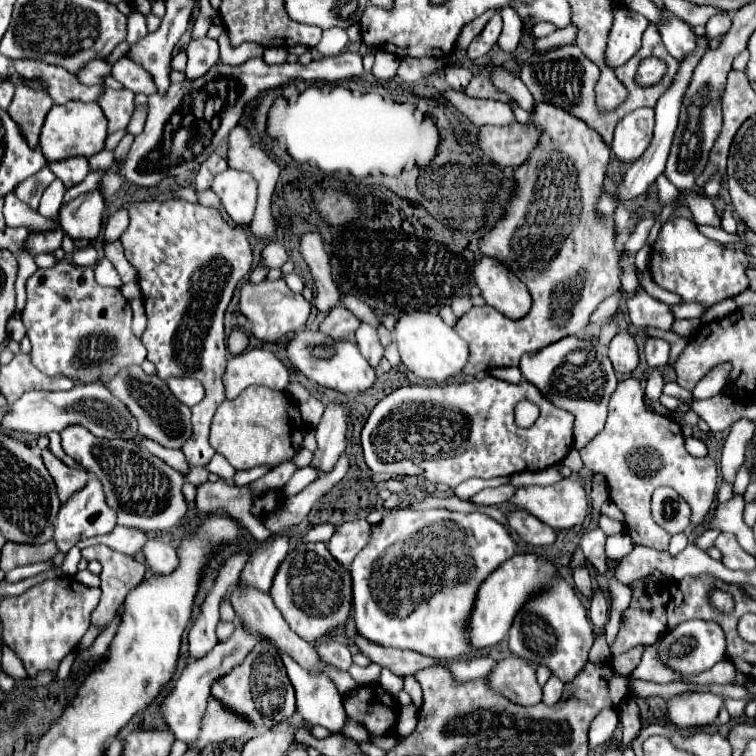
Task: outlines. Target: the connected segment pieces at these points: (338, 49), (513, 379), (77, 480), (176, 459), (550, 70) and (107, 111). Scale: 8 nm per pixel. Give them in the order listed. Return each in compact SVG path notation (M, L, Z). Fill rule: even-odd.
M332 27L332 29L326 29L322 33L322 39L320 43L314 47L322 57L330 57L330 55L336 55L336 53L342 53L348 45L348 35L344 29L340 27Z
M504 367L504 369L494 369L494 371L490 371L490 375L502 379L502 381L510 381L510 383L520 383L520 381L522 381L522 373L520 373L518 367L510 367L510 369L506 369L506 367Z
M48 449L42 451L42 459L46 463L46 469L54 477L54 483L58 487L58 497L62 503L66 503L74 493L84 489L84 485L88 483L88 475L82 469L70 469Z
M142 437L142 439L140 439L140 445L142 445L144 449L148 449L150 453L160 455L160 459L164 459L166 463L170 463L170 465L172 465L174 469L178 469L182 475L186 475L186 473L188 473L188 463L186 463L186 459L184 459L184 453L182 453L182 451L166 449L166 447L162 447L162 445L158 445L158 443L154 443L154 441L150 441L150 439L146 439L146 437Z
M650 25L646 31L644 31L644 37L642 37L642 49L636 57L632 57L626 65L618 67L614 73L616 77L620 79L620 83L626 87L628 95L624 99L622 105L618 105L608 117L604 111L600 111L600 107L596 105L596 93L594 93L594 87L598 83L598 77L600 77L600 69L598 65L594 65L590 59L578 59L578 57L586 57L582 55L582 51L576 47L576 45L564 45L564 47L558 47L558 49L550 49L550 51L542 51L542 53L534 53L522 67L522 75L520 79L526 83L526 87L530 89L532 97L534 99L550 99L550 103L558 103L560 107L566 107L566 111L574 111L574 115L578 115L578 119L590 123L590 127L594 127L608 146L611 146L614 127L616 123L623 119L628 113L638 109L638 107L654 107L656 101L660 99L660 95L672 85L676 73L678 73L678 61L674 59L662 45L662 37L658 35L658 29L654 25ZM646 55L656 55L660 59L664 59L668 63L668 73L666 77L662 79L662 83L654 85L654 87L648 87L648 89L642 89L634 83L634 73L640 65L640 61L646 57Z
M106 87L102 99L96 101L108 119L108 131L114 133L118 129L126 129L134 111L134 95L126 91L114 91Z

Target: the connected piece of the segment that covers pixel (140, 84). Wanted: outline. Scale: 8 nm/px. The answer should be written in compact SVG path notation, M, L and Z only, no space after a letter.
M122 57L114 63L112 67L112 77L116 81L120 81L126 89L130 89L132 93L144 93L144 95L152 95L156 91L156 85L150 77L150 73L138 65L136 61Z

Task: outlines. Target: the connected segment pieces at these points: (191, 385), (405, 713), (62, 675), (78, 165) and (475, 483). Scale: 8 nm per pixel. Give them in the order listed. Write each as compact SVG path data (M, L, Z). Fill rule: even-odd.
M168 379L170 391L188 407L198 405L204 399L204 385L198 379Z
M413 704L401 707L396 727L399 736L406 736L414 731L418 722L418 712L418 708Z
M73 652L73 653L68 654L62 660L56 672L57 680L64 680L69 676L70 670L71 670L71 667L73 665L75 658L76 658L76 654Z
M64 159L62 163L48 163L48 169L64 183L66 189L78 185L88 173L88 159Z
M510 476L497 477L489 480L482 480L479 478L471 478L453 489L455 495L463 501L469 501L470 497L482 489L489 487L499 487L508 485Z

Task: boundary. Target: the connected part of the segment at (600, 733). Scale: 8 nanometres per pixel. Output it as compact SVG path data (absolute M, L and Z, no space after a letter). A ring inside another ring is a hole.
M606 708L594 718L588 731L590 749L596 748L600 743L604 743L606 739L613 736L620 722L617 712L616 709Z

